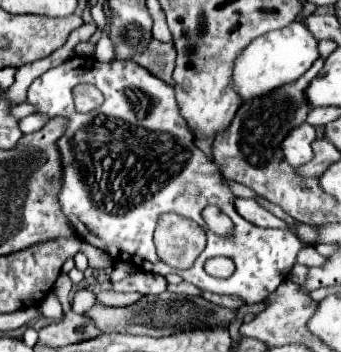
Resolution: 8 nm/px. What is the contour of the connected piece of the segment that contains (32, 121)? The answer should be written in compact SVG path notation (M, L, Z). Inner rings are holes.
M31 114L19 120L19 127L23 134L40 130L47 124L48 120L40 114Z

